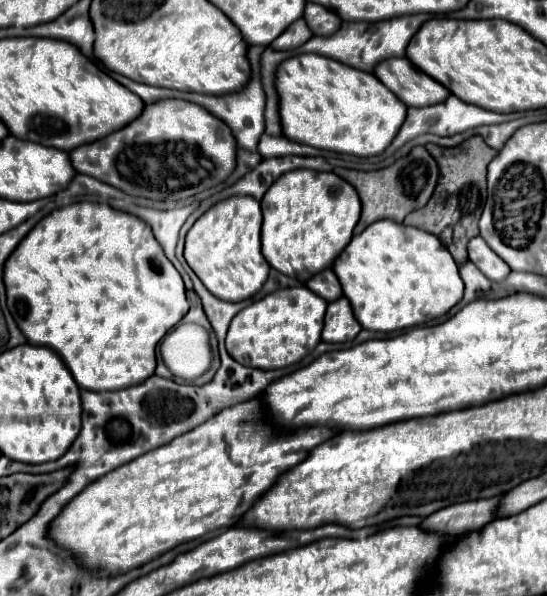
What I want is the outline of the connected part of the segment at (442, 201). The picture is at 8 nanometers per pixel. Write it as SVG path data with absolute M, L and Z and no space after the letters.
M479 135L463 141L457 147L427 145L425 149L435 157L439 165L439 183L429 203L417 209L415 213L409 213L409 217L405 217L405 225L413 225L437 235L449 249L457 265L463 265L467 261L469 239L479 235L477 223L487 197L487 165L497 155L497 151L491 149Z

